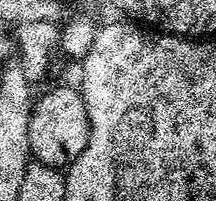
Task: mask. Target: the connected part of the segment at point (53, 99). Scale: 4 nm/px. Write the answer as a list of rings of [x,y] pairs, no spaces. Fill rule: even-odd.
[[[66,85],[52,89],[42,98],[39,96],[30,110],[29,160],[46,172],[55,175],[69,174],[80,155],[84,155],[89,131],[90,119],[81,92],[77,88],[69,89]]]

